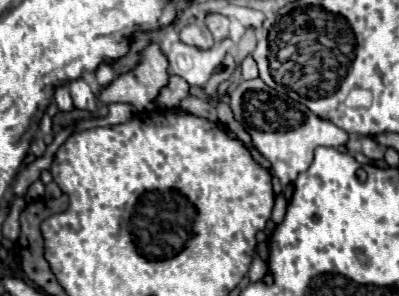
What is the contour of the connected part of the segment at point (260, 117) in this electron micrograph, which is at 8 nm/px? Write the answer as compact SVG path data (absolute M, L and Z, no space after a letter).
M260 78L240 82L234 92L230 92L230 108L234 118L244 126L252 138L252 146L272 164L272 172L280 178L282 186L288 186L312 164L312 154L316 146L340 148L348 142L348 134L328 120L312 116L304 104L288 98L286 94L268 88Z

